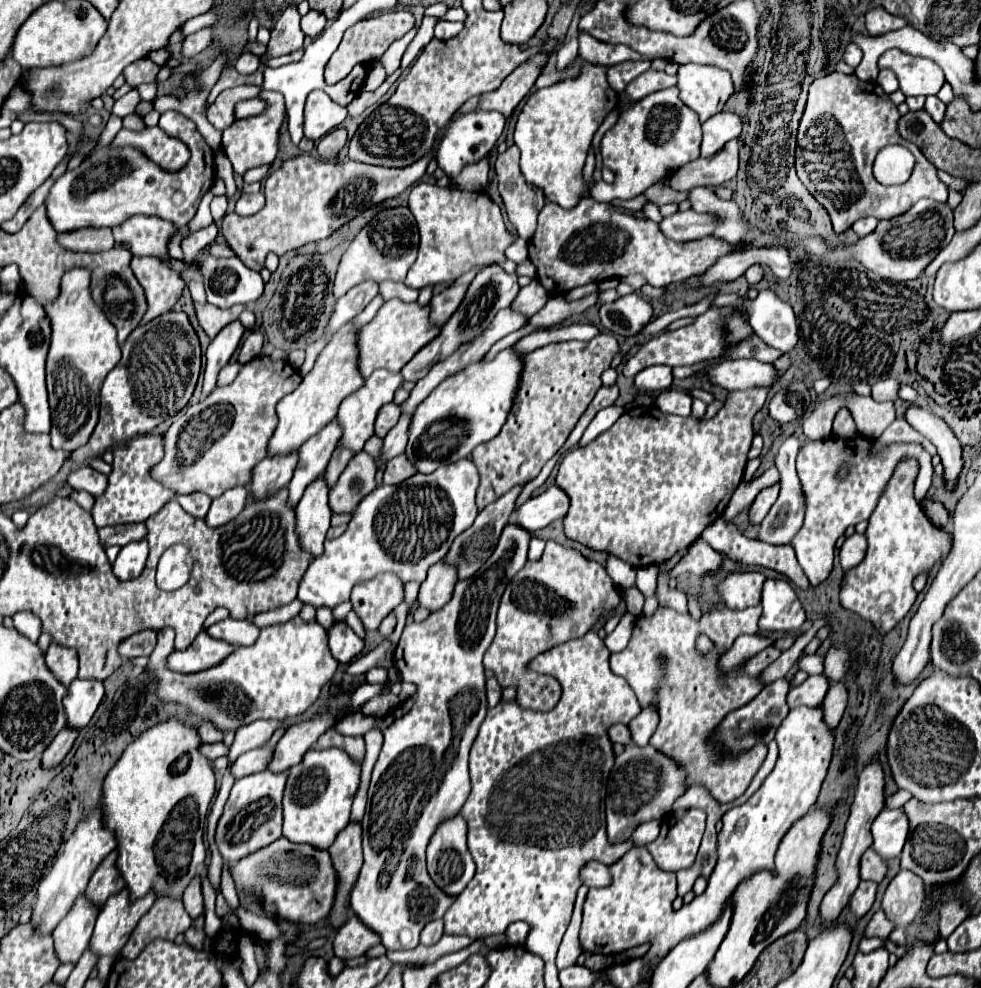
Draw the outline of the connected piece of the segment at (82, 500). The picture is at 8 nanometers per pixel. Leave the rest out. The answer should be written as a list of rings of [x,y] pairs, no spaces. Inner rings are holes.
[[[72,489],[70,499],[72,499],[72,501],[76,501],[76,503],[78,503],[82,509],[86,509],[86,511],[92,511],[92,505],[94,505],[94,501],[96,501],[92,493],[82,491],[82,489]]]

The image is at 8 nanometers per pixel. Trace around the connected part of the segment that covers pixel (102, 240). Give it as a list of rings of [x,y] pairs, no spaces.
[[[74,229],[72,233],[56,233],[60,247],[68,251],[108,251],[114,247],[110,229]]]

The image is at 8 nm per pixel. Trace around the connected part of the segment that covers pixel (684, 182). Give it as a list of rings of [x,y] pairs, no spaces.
[[[728,141],[716,155],[708,159],[696,159],[680,167],[670,177],[670,187],[676,191],[686,191],[692,187],[718,187],[732,179],[738,171],[738,143]]]

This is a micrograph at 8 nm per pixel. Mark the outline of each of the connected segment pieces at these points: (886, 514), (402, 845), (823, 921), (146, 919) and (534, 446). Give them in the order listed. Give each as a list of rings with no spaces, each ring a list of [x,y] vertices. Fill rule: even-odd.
[[[908,459],[908,461],[904,461],[896,467],[896,473],[894,473],[888,489],[884,491],[884,495],[880,497],[872,517],[868,519],[866,557],[860,565],[856,565],[854,569],[844,573],[842,587],[840,587],[840,605],[844,609],[850,609],[850,611],[858,613],[862,619],[870,621],[878,633],[888,633],[890,629],[894,629],[902,621],[902,617],[910,611],[912,603],[916,601],[916,591],[914,591],[914,585],[912,585],[914,577],[918,577],[920,573],[928,573],[936,563],[944,561],[944,557],[952,549],[952,533],[944,531],[942,527],[936,527],[928,519],[928,515],[922,511],[920,503],[914,499],[913,482],[915,482],[917,473],[918,462],[916,459]],[[882,595],[890,595],[890,601],[880,601]]]
[[[508,523],[500,535],[496,551],[482,565],[482,569],[464,581],[458,581],[452,593],[452,599],[436,613],[430,613],[422,623],[410,623],[404,627],[400,643],[394,651],[394,665],[402,673],[404,681],[416,683],[418,691],[402,705],[398,705],[388,715],[376,719],[372,715],[364,715],[360,711],[346,713],[338,719],[336,729],[346,735],[352,731],[352,717],[356,717],[354,731],[362,733],[362,727],[380,727],[384,735],[384,745],[378,755],[378,761],[372,771],[372,781],[368,789],[368,805],[362,817],[362,845],[364,845],[364,865],[360,869],[358,881],[350,895],[350,905],[354,913],[376,933],[382,937],[382,945],[386,949],[410,949],[410,951],[388,951],[386,957],[392,963],[434,963],[442,955],[464,949],[470,939],[468,937],[452,937],[442,935],[442,939],[430,947],[418,945],[418,935],[426,921],[440,919],[456,897],[444,893],[430,879],[426,871],[426,845],[432,839],[432,833],[442,825],[444,819],[458,815],[470,793],[470,777],[468,777],[468,753],[472,741],[478,735],[478,727],[486,717],[486,685],[484,685],[484,667],[482,655],[494,639],[496,633],[496,611],[500,605],[500,597],[508,585],[508,581],[522,569],[528,561],[528,543],[532,535],[516,523]],[[408,931],[410,939],[400,939],[400,933]]]
[[[874,759],[872,763],[868,763],[862,771],[860,771],[860,783],[858,783],[858,791],[856,791],[856,797],[854,797],[854,803],[852,803],[852,811],[850,811],[850,817],[846,821],[846,831],[844,831],[844,839],[842,839],[842,847],[838,851],[838,857],[836,857],[836,873],[838,873],[838,879],[836,883],[828,889],[828,893],[824,895],[822,903],[820,903],[820,927],[826,927],[830,925],[832,921],[838,919],[838,915],[842,913],[842,909],[846,907],[850,895],[856,891],[858,883],[860,883],[860,875],[858,875],[858,867],[860,867],[860,857],[862,853],[872,845],[872,835],[870,835],[870,825],[872,821],[876,819],[876,815],[884,809],[884,773],[882,773],[882,767],[880,763]]]
[[[162,897],[140,919],[140,923],[132,931],[132,935],[120,955],[134,959],[144,949],[144,945],[150,943],[152,939],[156,939],[156,937],[176,939],[176,933],[184,933],[188,927],[190,927],[190,917],[184,911],[184,907],[180,905],[180,901]]]
[[[600,333],[592,341],[562,341],[544,345],[524,357],[516,401],[502,431],[472,451],[472,461],[480,473],[476,505],[484,509],[500,499],[508,489],[532,481],[544,463],[564,445],[580,415],[586,411],[596,391],[602,387],[600,375],[618,355],[616,337]]]

